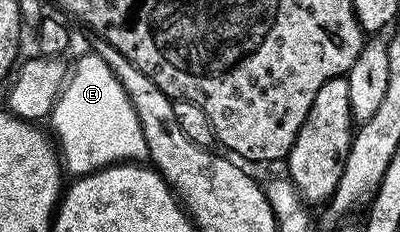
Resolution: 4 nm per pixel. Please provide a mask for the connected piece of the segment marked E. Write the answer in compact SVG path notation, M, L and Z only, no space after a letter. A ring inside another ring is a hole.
M95 52L82 55L77 60L76 67L71 67L70 73L52 106L50 122L52 122L53 130L51 133L54 135L54 142L58 147L63 169L67 173L69 170L72 176L90 174L93 170L99 170L100 167L109 164L139 163L148 158L146 136L142 136L142 124L138 120L130 96L126 96L122 84L114 76L114 72L110 72L106 60L99 58Z

